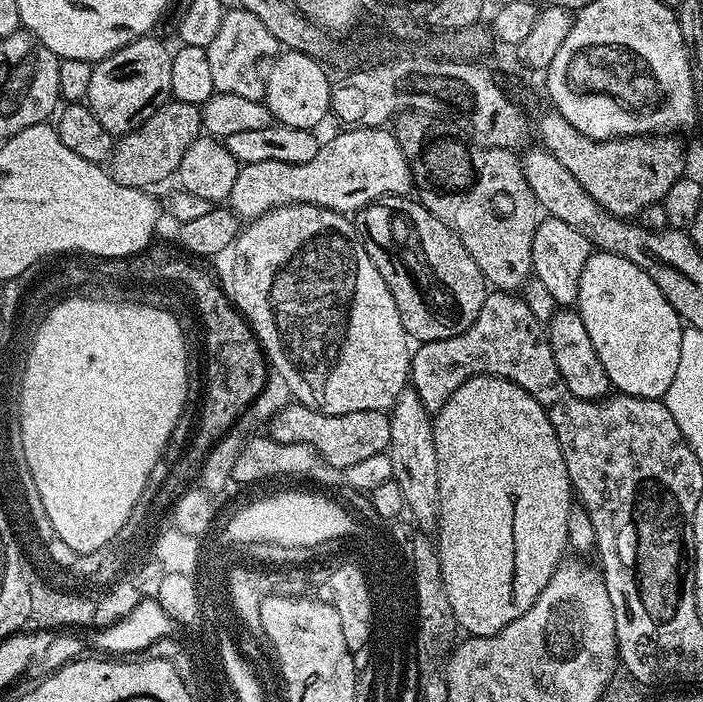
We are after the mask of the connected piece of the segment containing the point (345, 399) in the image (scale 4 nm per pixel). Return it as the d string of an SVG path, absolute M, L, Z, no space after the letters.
M370 306L366 312L342 314L332 320L346 320L350 334L342 360L326 384L326 416L392 410L410 380L410 337L402 326L398 306Z

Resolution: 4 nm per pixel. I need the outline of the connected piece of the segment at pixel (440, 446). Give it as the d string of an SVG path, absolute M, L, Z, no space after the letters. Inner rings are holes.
M472 376L462 382L442 410L435 413L431 431L440 483L438 551L445 596L453 607L457 625L463 631L465 628L469 637L498 635L514 618L521 618L534 606L568 548L566 518L570 518L574 493L566 462L546 410L522 386L500 376ZM516 562L524 564L518 598L514 598Z

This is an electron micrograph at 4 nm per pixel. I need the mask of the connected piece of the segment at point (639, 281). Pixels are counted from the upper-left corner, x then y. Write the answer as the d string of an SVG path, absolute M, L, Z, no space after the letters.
M593 251L586 266L582 266L575 307L586 326L586 334L590 334L590 342L594 342L594 350L598 350L598 358L602 358L602 366L606 366L609 385L617 393L647 400L658 400L668 393L678 370L685 325L646 270L613 252Z

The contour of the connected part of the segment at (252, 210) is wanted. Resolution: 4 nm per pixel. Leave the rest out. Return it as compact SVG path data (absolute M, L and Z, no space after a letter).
M353 127L342 131L310 159L307 157L298 163L243 165L227 199L232 212L241 219L253 220L284 205L314 204L335 212L354 214L383 196L411 193L414 184L411 161L393 131L385 127Z

